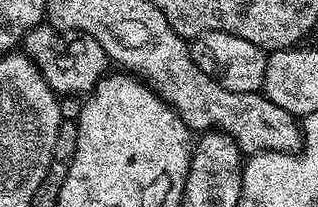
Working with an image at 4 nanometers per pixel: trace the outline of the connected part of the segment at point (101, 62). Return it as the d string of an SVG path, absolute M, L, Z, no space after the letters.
M48 24L33 27L21 42L24 54L44 75L44 79L58 95L81 97L90 94L95 84L110 70L111 60L106 51L89 35L65 36Z

